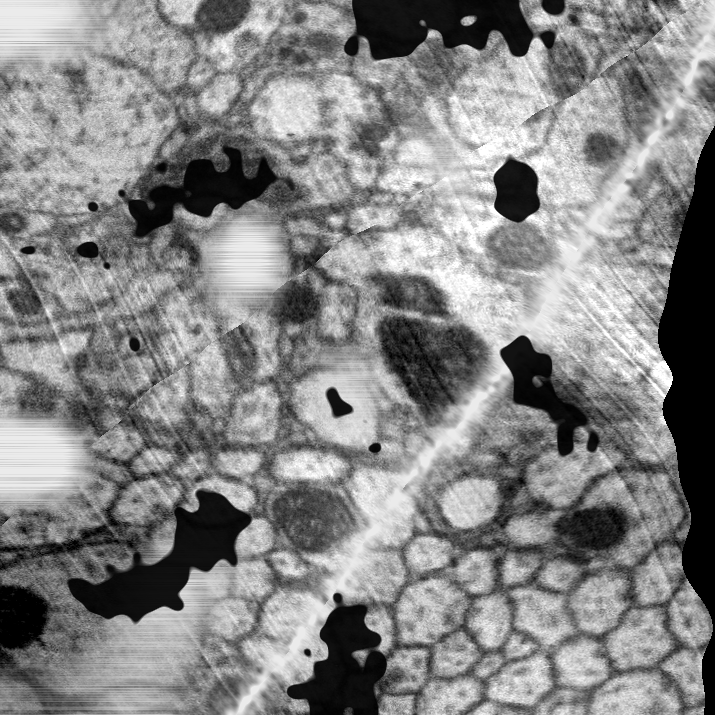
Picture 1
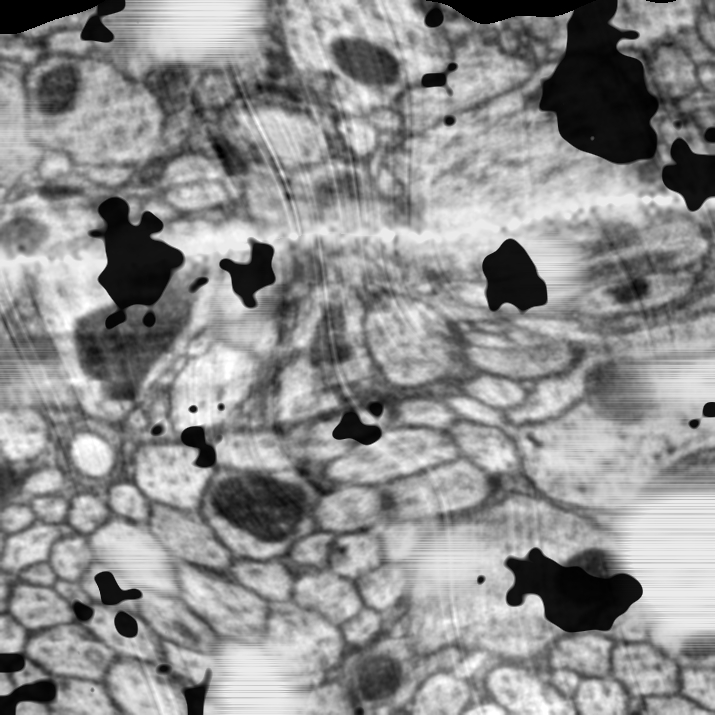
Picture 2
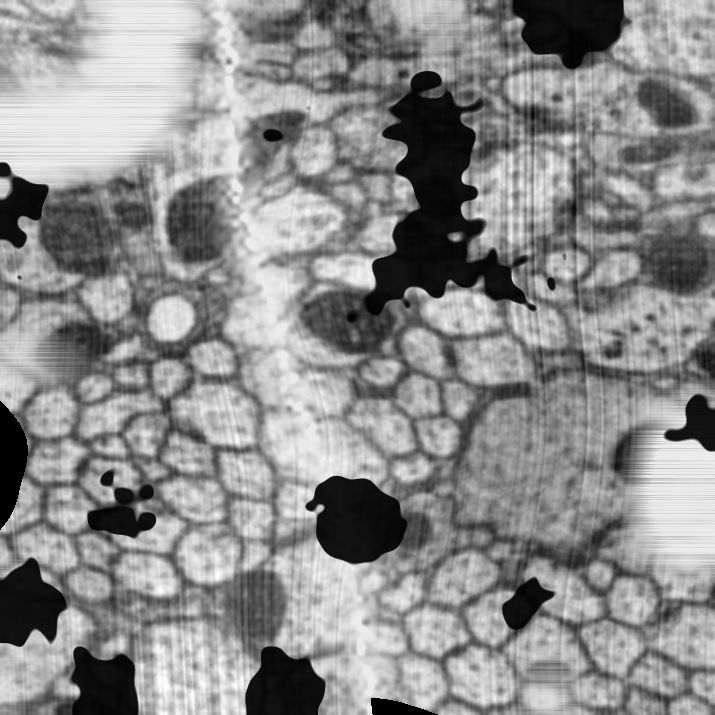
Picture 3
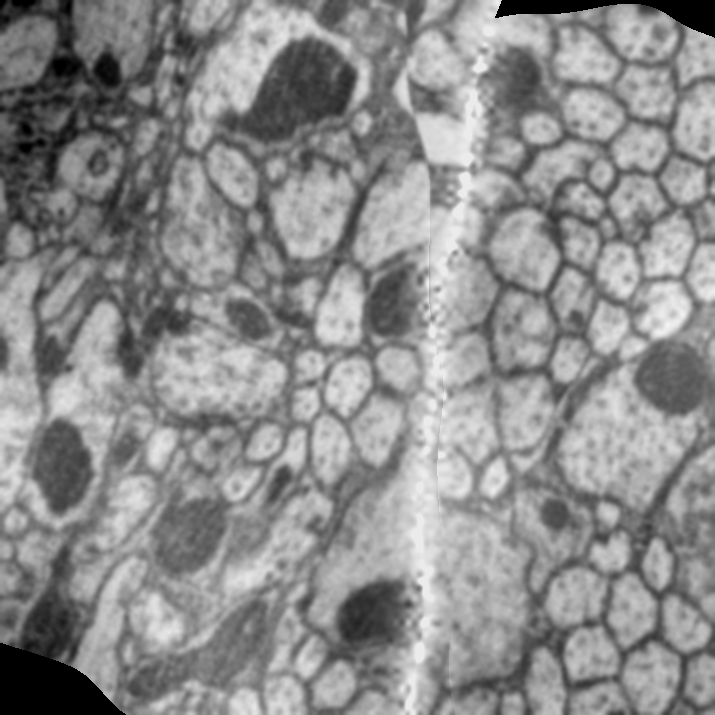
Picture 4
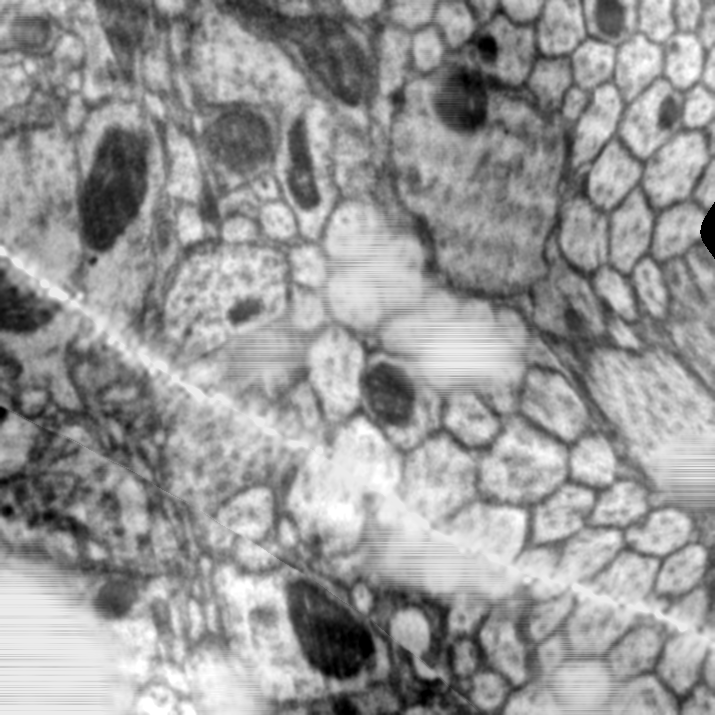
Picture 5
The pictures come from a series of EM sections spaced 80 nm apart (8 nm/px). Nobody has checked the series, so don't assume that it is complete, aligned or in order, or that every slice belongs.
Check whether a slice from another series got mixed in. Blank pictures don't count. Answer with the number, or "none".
none

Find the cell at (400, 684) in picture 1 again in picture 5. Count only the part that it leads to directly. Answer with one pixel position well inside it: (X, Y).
(557, 517)

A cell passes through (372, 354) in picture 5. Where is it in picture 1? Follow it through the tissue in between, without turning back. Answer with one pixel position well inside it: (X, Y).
(319, 523)

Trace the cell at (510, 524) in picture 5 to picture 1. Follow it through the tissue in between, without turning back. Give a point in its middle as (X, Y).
(423, 610)

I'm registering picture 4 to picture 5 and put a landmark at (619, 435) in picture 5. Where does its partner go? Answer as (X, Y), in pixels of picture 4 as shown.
(575, 410)

